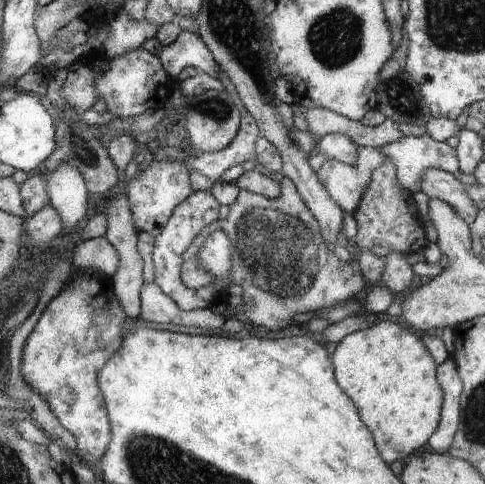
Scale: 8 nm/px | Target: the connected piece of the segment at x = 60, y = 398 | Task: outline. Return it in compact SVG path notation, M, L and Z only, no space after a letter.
M91 269L79 272L50 301L30 333L22 350L20 372L24 382L46 400L58 422L74 436L76 454L91 467L99 464L111 438L107 403L96 374L120 348L130 322L114 296L109 277Z

